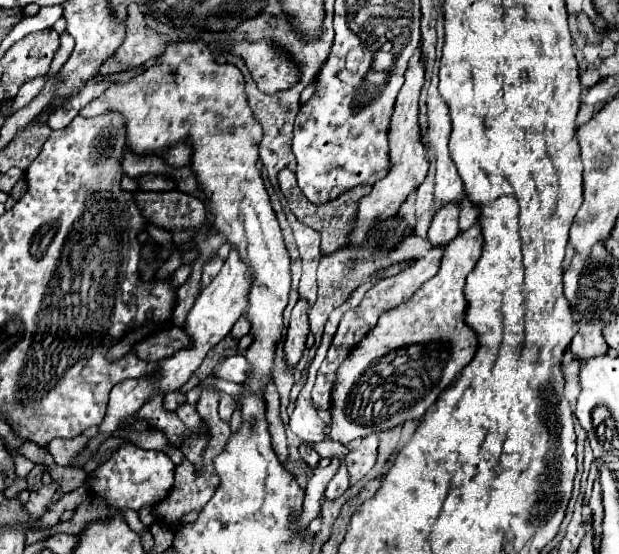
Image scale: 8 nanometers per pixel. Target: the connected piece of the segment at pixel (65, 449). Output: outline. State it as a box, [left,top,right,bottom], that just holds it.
[49,428,95,466]

